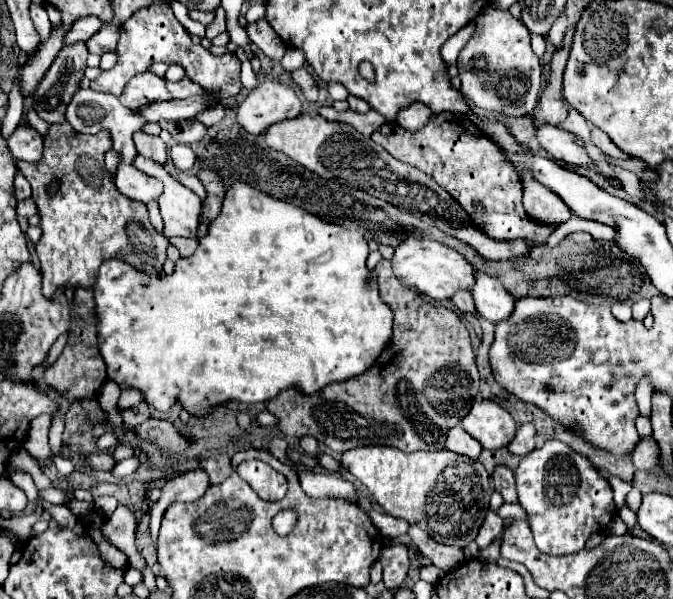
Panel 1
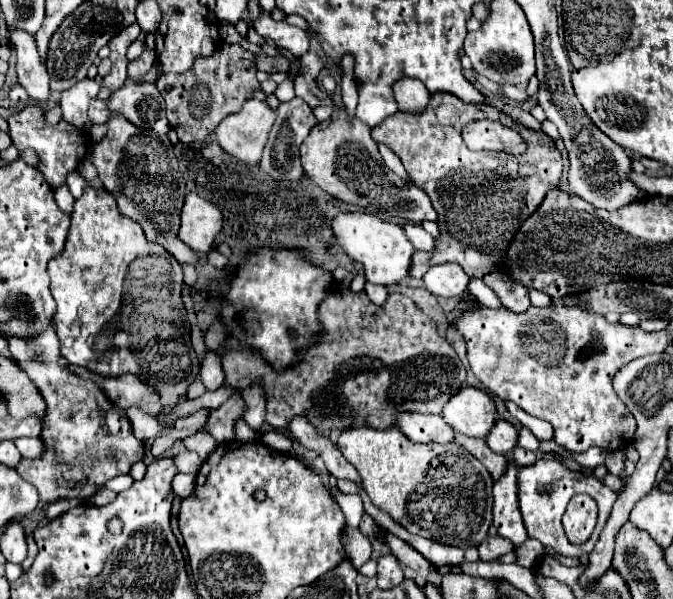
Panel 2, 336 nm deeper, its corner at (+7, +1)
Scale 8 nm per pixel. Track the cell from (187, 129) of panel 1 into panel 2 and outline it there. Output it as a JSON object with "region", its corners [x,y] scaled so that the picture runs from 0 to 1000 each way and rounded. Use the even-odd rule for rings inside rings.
{"region":[[[328,75],[319,82],[316,95],[302,95],[275,122],[239,125],[230,142],[245,165],[245,189],[254,215],[263,219],[269,239],[302,235],[319,212],[343,189],[358,182],[361,169],[376,149],[385,149],[379,132],[376,88],[364,85],[358,75]]]}

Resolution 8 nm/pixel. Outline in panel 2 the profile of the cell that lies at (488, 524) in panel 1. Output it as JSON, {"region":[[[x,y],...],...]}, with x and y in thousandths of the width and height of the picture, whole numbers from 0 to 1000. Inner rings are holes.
{"region":[[[736,893],[736,896],[721,896],[721,903],[715,903],[715,910],[709,917],[712,917],[715,937],[733,937],[736,930],[744,930],[744,927],[762,920],[762,913],[765,910],[756,900]]]}

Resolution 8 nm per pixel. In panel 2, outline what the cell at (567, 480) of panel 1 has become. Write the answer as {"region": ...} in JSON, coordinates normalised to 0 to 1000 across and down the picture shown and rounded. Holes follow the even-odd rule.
{"region":[[[798,766],[792,776],[774,780],[768,786],[768,813],[771,813],[771,846],[774,846],[774,860],[777,860],[777,873],[780,873],[783,893],[798,900],[798,903],[804,903],[810,913],[819,913],[825,923],[840,927],[840,930],[863,930],[866,923],[878,923],[881,920],[881,913],[887,907],[887,896],[890,896],[890,890],[893,890],[905,856],[908,856],[911,836],[917,833],[917,823],[908,820],[902,810],[896,810],[890,800],[854,790],[854,786],[842,783],[840,776],[822,770],[822,766]],[[854,823],[872,823],[890,843],[890,870],[884,876],[884,886],[863,910],[851,910],[842,900],[842,893],[837,886],[837,876],[834,876],[834,863],[840,856],[840,846],[842,846],[845,833]]]}

